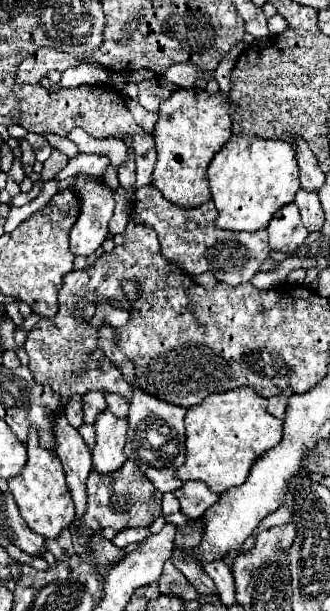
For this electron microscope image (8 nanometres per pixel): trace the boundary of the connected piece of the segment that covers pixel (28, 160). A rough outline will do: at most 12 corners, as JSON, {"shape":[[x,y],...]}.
{"shape":[[26,139],[22,147],[22,167],[26,175],[32,173],[32,165],[36,161],[34,151]]}

